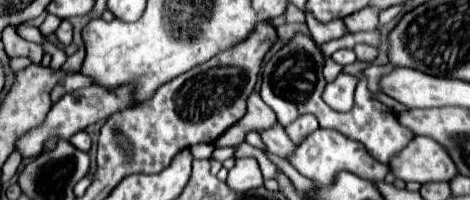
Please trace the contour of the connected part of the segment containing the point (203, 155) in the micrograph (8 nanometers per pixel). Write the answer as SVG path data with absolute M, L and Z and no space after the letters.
M200 143L191 147L191 153L195 159L209 159L214 151L213 143Z

